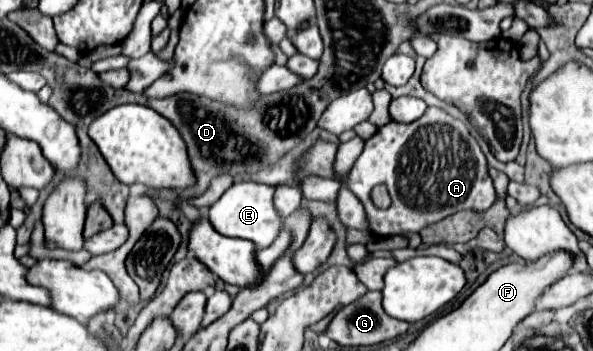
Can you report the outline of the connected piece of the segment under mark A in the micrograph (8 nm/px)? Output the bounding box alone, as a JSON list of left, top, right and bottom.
[344,107,494,237]

